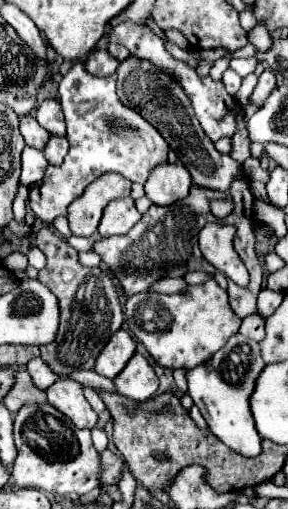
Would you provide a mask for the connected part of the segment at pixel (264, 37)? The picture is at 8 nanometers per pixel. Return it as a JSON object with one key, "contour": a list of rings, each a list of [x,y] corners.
{"contour":[[[256,24],[256,28],[254,28],[252,32],[248,32],[248,34],[250,34],[250,42],[258,48],[258,52],[266,50],[266,48],[270,46],[270,42],[272,42],[270,32],[266,30],[266,26],[264,26],[264,24]]]}

